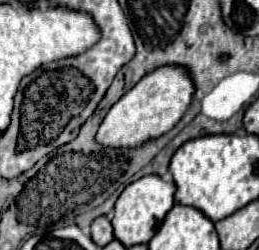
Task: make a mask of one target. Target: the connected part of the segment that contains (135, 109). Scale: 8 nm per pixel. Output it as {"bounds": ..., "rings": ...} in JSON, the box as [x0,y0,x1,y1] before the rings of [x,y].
{"bounds":[96,66,194,148],"rings":[[[162,66],[152,74],[146,74],[128,94],[124,94],[106,114],[104,122],[98,128],[96,140],[108,148],[132,148],[148,138],[156,138],[170,128],[184,116],[190,106],[194,94],[194,86],[186,74],[178,66]]]}

